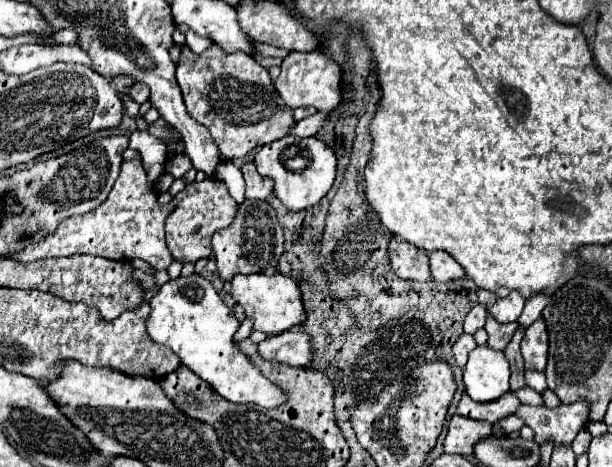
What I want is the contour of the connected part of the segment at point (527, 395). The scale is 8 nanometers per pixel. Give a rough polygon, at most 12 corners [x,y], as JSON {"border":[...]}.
{"border":[[530,387],[516,391],[526,405],[544,405],[542,395]]}

